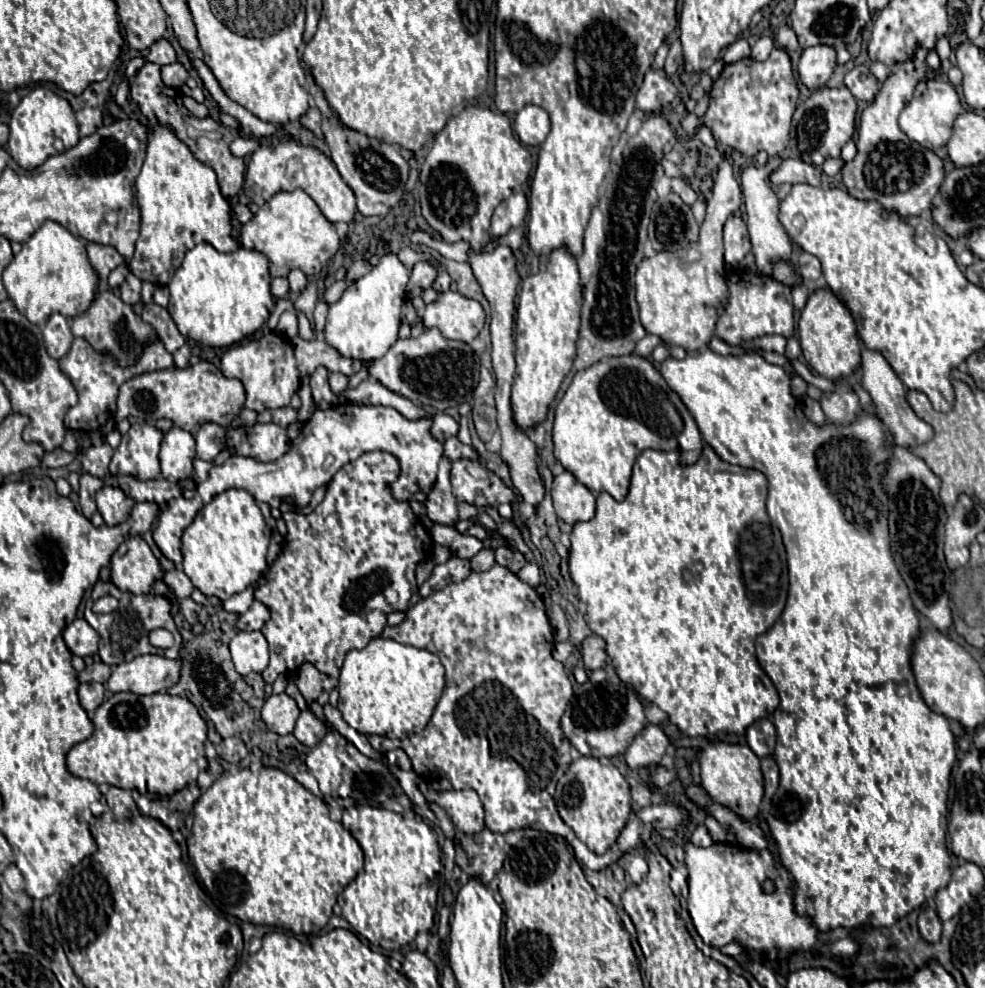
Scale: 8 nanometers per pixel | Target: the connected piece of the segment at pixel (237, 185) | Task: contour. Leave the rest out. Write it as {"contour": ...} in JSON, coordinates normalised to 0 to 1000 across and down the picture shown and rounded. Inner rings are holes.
{"contour":[[[146,64],[146,68],[140,72],[136,84],[132,86],[132,96],[140,104],[140,108],[142,108],[144,114],[156,114],[162,124],[173,127],[179,133],[181,141],[191,147],[191,151],[195,153],[195,157],[201,163],[205,163],[207,167],[211,167],[211,169],[217,171],[217,175],[221,179],[223,193],[225,193],[225,197],[229,201],[236,201],[236,199],[242,197],[242,193],[246,191],[246,185],[248,185],[250,167],[248,167],[246,161],[238,159],[234,155],[234,151],[231,151],[231,147],[238,141],[238,137],[234,135],[231,129],[227,129],[225,124],[215,122],[213,118],[199,120],[197,116],[193,116],[191,110],[185,104],[185,94],[181,90],[169,88],[164,84],[164,80],[162,80],[162,66],[156,66],[156,64]],[[221,135],[223,135],[223,141],[221,141]]]}

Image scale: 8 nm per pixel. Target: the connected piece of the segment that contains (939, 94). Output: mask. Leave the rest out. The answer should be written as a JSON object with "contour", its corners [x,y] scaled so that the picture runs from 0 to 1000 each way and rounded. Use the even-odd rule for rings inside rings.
{"contour":[[[936,82],[930,86],[928,90],[928,98],[926,102],[920,106],[920,110],[914,114],[914,131],[928,141],[930,145],[934,145],[940,151],[952,151],[956,147],[962,145],[964,135],[966,135],[966,124],[971,120],[971,116],[977,112],[977,104],[975,98],[971,94],[971,90],[960,84],[960,82]]]}

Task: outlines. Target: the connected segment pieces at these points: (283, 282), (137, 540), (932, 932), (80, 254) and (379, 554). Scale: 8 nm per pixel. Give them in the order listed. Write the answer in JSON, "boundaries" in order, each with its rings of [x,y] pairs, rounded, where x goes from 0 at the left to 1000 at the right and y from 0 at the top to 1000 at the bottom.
{"boundaries":[[[[280,280],[280,282],[276,282],[276,286],[274,286],[274,295],[276,295],[276,299],[280,301],[280,303],[284,303],[284,301],[290,301],[292,299],[292,282],[286,282],[286,280]]],[[[132,541],[114,562],[114,568],[112,568],[112,586],[114,590],[122,596],[122,598],[130,598],[130,600],[150,600],[154,590],[158,586],[164,586],[164,576],[162,576],[162,570],[160,566],[156,564],[156,560],[152,558],[150,550],[142,544],[142,541]]],[[[938,920],[932,926],[932,942],[934,942],[934,948],[940,954],[952,954],[954,952],[956,934],[954,934],[954,930],[952,930],[952,926],[950,926],[948,920]]],[[[47,224],[24,248],[18,258],[14,258],[12,266],[4,274],[4,290],[14,305],[16,313],[28,321],[30,327],[43,329],[49,325],[49,321],[57,315],[65,321],[77,321],[79,317],[87,315],[97,299],[97,288],[99,288],[99,278],[89,266],[87,260],[87,248],[83,242],[75,240],[69,232],[65,232],[57,224]]],[[[378,456],[378,459],[370,459],[368,463],[363,463],[361,467],[349,471],[341,481],[339,485],[333,489],[333,497],[331,497],[331,503],[329,507],[315,519],[315,521],[298,521],[298,519],[288,519],[288,527],[290,527],[290,533],[292,533],[292,539],[288,544],[288,554],[286,558],[282,560],[280,568],[276,570],[276,574],[268,580],[268,590],[262,592],[258,596],[258,606],[268,610],[272,616],[274,616],[274,627],[270,629],[270,633],[264,637],[266,643],[270,645],[272,653],[274,653],[274,671],[272,675],[266,679],[266,687],[270,691],[278,691],[282,683],[296,683],[301,681],[309,671],[317,671],[325,681],[337,685],[337,687],[343,687],[345,685],[345,675],[347,675],[347,669],[349,669],[349,663],[359,657],[359,655],[372,655],[380,645],[384,645],[392,633],[392,624],[396,620],[402,620],[402,618],[412,618],[414,616],[414,608],[422,596],[422,584],[420,584],[420,578],[422,578],[422,572],[432,564],[432,554],[436,553],[432,547],[428,547],[427,544],[438,544],[432,536],[426,525],[418,519],[416,511],[414,509],[406,509],[398,503],[394,491],[404,483],[406,479],[406,471],[404,471],[404,465],[398,461],[398,459],[392,459],[392,456]]]]}

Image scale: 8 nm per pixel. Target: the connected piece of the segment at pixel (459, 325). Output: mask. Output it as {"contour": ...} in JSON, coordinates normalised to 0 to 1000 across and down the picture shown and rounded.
{"contour":[[[453,295],[430,311],[426,325],[432,333],[443,331],[451,341],[477,347],[491,331],[491,313],[485,305],[473,303],[467,297]]]}

